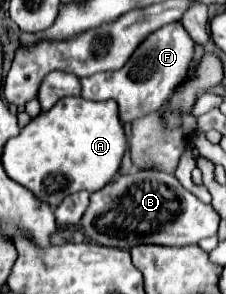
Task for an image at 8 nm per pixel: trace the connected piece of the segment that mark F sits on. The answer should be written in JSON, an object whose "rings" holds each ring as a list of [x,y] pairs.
{"rings":[[[170,22],[142,40],[138,50],[128,58],[122,70],[100,72],[82,78],[82,98],[91,101],[116,100],[122,122],[134,122],[136,118],[160,110],[170,94],[188,78],[190,64],[194,60],[194,42],[180,22]]]}

